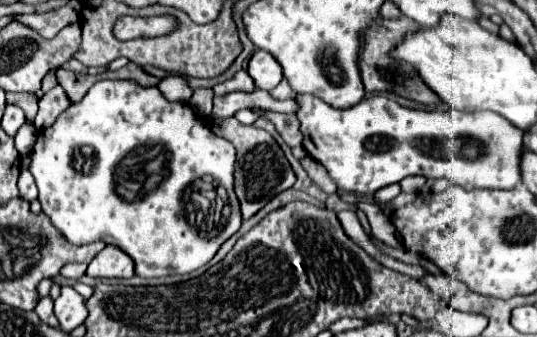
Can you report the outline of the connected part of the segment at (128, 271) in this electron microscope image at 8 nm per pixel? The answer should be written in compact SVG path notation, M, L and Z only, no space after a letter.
M105 246L87 266L93 278L131 278L135 274L133 260L117 246Z

